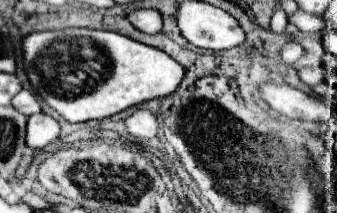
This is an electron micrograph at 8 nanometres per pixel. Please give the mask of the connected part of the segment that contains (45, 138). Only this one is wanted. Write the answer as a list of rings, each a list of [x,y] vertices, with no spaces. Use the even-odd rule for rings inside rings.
[[[36,113],[28,119],[28,135],[26,135],[28,147],[42,149],[54,139],[58,139],[58,135],[60,135],[60,123],[54,117],[46,113]]]

